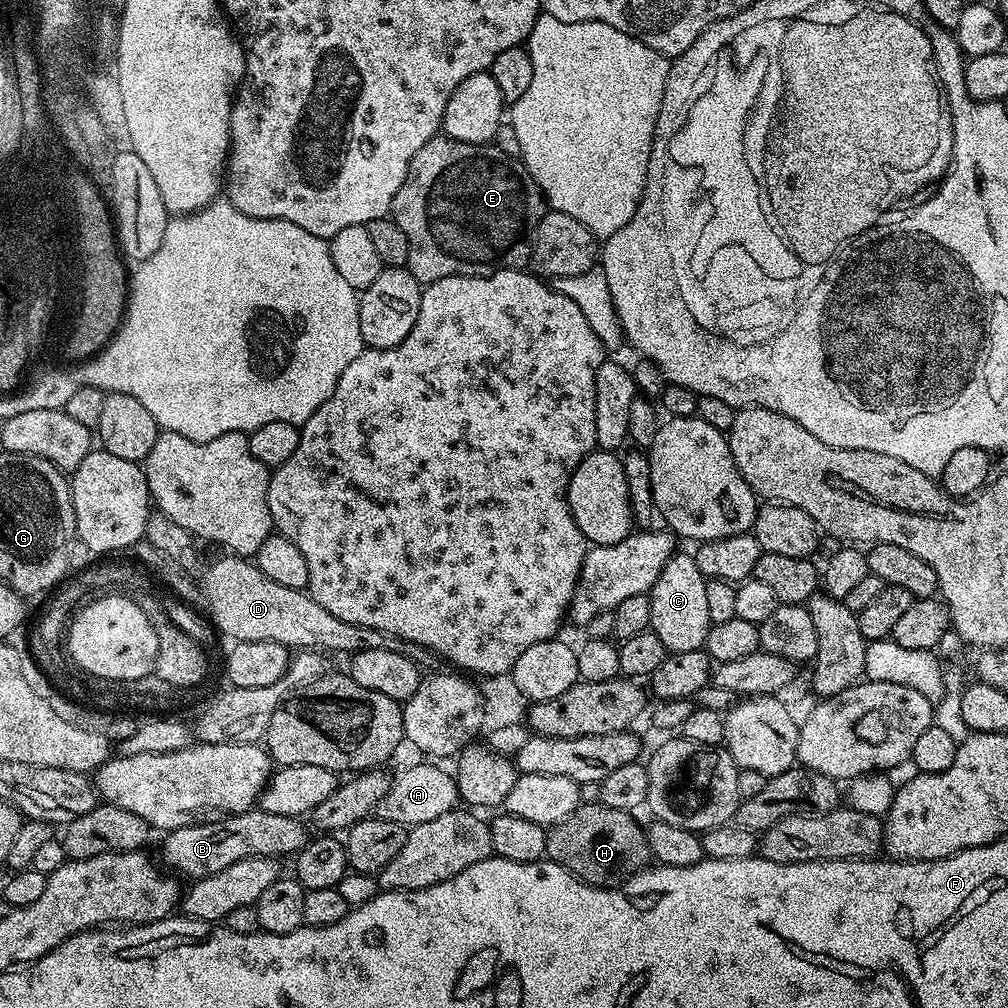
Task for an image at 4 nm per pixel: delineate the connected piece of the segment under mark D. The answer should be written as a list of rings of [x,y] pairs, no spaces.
[[[224,554],[221,560],[214,561],[207,568],[208,565],[202,572],[204,604],[217,630],[229,636],[229,641],[278,642],[290,650],[323,650],[328,654],[390,650],[394,654],[402,654],[402,658],[410,658],[410,662],[425,669],[437,667],[437,657],[428,649],[382,630],[370,630],[370,626],[354,626],[354,622],[342,622],[342,618],[334,618],[334,614],[318,606],[318,602],[314,602],[307,591],[281,586],[279,582],[274,582],[274,578],[266,578],[266,574],[262,574],[260,567],[251,559]]]

